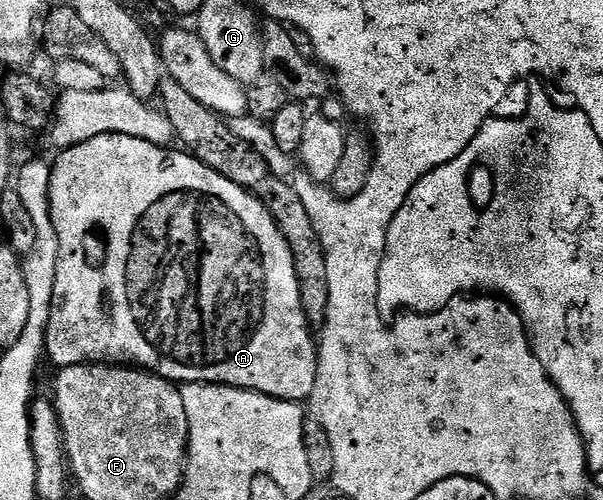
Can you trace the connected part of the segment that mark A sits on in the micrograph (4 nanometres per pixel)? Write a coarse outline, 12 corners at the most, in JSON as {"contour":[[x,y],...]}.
{"contour":[[127,134],[53,159],[45,357],[285,402],[270,209]]}

